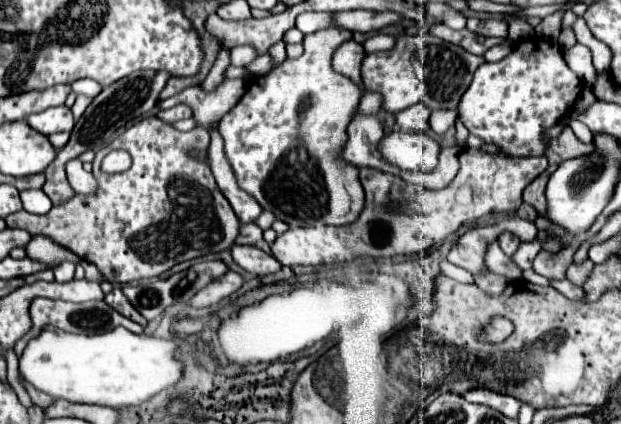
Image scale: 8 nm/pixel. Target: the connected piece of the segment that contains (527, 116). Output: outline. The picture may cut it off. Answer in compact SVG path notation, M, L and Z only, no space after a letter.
M534 37L518 43L506 59L498 63L484 63L478 67L472 85L462 95L458 115L472 135L480 137L486 145L496 145L500 153L508 157L538 157L546 153L550 143L544 137L546 129L554 127L564 115L572 111L582 87L584 85L578 75L574 75L574 71L570 71L570 67L566 65L560 45L556 41Z

